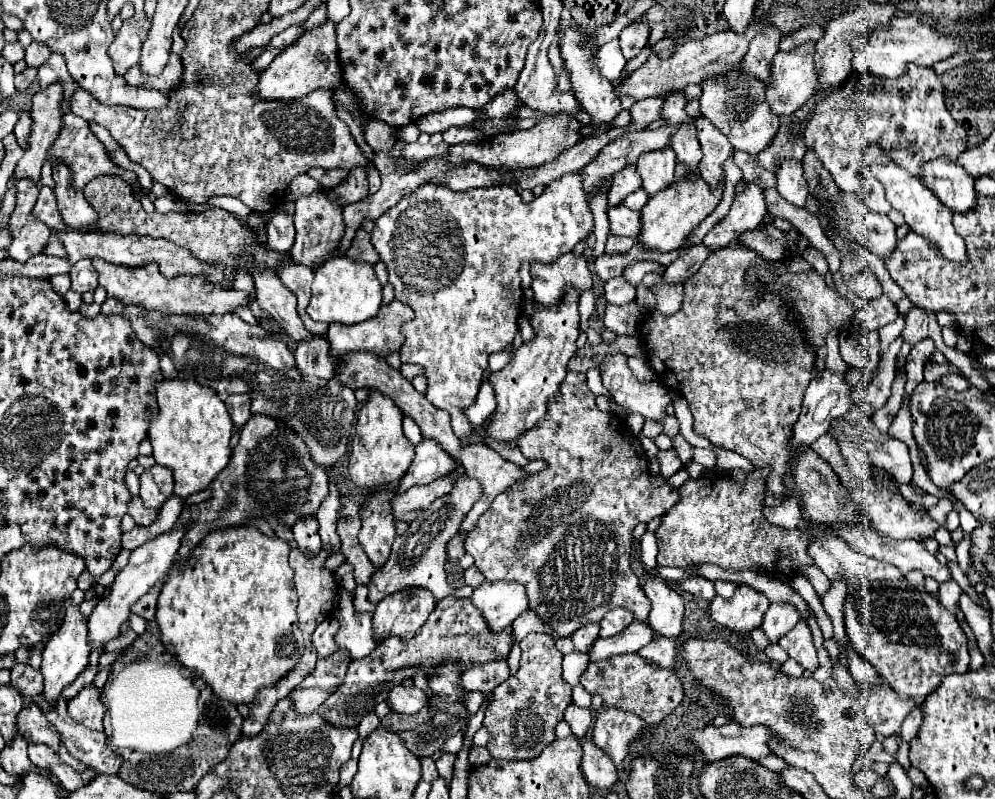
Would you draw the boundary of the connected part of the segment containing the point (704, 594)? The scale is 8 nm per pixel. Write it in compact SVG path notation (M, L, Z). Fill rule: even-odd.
M688 577L688 579L682 579L680 581L680 589L692 593L694 597L702 597L706 601L710 601L716 595L714 583L708 581L708 579L704 579L704 577Z

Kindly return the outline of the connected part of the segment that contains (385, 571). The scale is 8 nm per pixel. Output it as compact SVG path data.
M460 475L458 479L454 479L454 489L446 497L438 497L438 501L434 501L430 505L430 509L422 511L408 525L408 531L404 535L396 535L390 559L386 561L384 567L380 567L372 575L372 579L368 583L368 597L370 597L370 601L378 603L386 595L402 591L404 587L424 587L424 589L432 591L438 601L448 597L448 595L454 595L454 597L459 598L471 598L473 593L472 587L464 585L460 589L454 589L454 587L448 585L444 565L446 565L446 543L450 541L450 537L456 535L462 519L466 517L466 513L472 509L474 501L480 495L482 495L482 487L480 487L478 481L472 481L466 475Z

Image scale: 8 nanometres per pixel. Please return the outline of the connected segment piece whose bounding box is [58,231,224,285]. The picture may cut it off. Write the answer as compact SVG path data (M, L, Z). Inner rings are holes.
M60 231L58 233L60 243L64 245L68 253L68 261L74 265L76 261L90 257L90 259L104 259L116 265L126 265L126 267L142 267L148 263L158 263L162 269L162 275L166 277L176 277L176 275L204 275L208 281L222 285L224 275L220 265L202 265L198 259L194 259L186 249L180 249L172 245L166 239L152 239L152 237L138 237L138 235L120 235L120 233L102 233L102 231L92 231L92 233L74 233L74 231Z

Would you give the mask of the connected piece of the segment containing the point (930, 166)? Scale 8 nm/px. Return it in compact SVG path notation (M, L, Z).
M946 157L924 163L922 183L932 189L952 213L966 213L978 203L974 177L970 177L958 163L950 163Z

